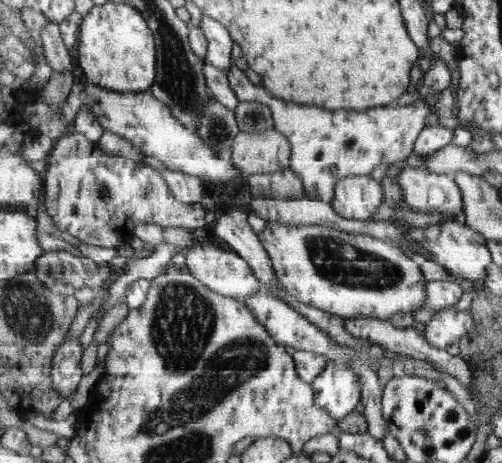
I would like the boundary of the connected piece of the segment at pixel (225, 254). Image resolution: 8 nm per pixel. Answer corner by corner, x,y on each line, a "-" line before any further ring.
196,244
190,249
190,252
186,254
185,263
189,272
196,276
197,279
200,279
201,283
204,283
209,289
225,297
242,300
243,298
249,297
252,293
264,289
262,283
253,273
248,260
226,247

